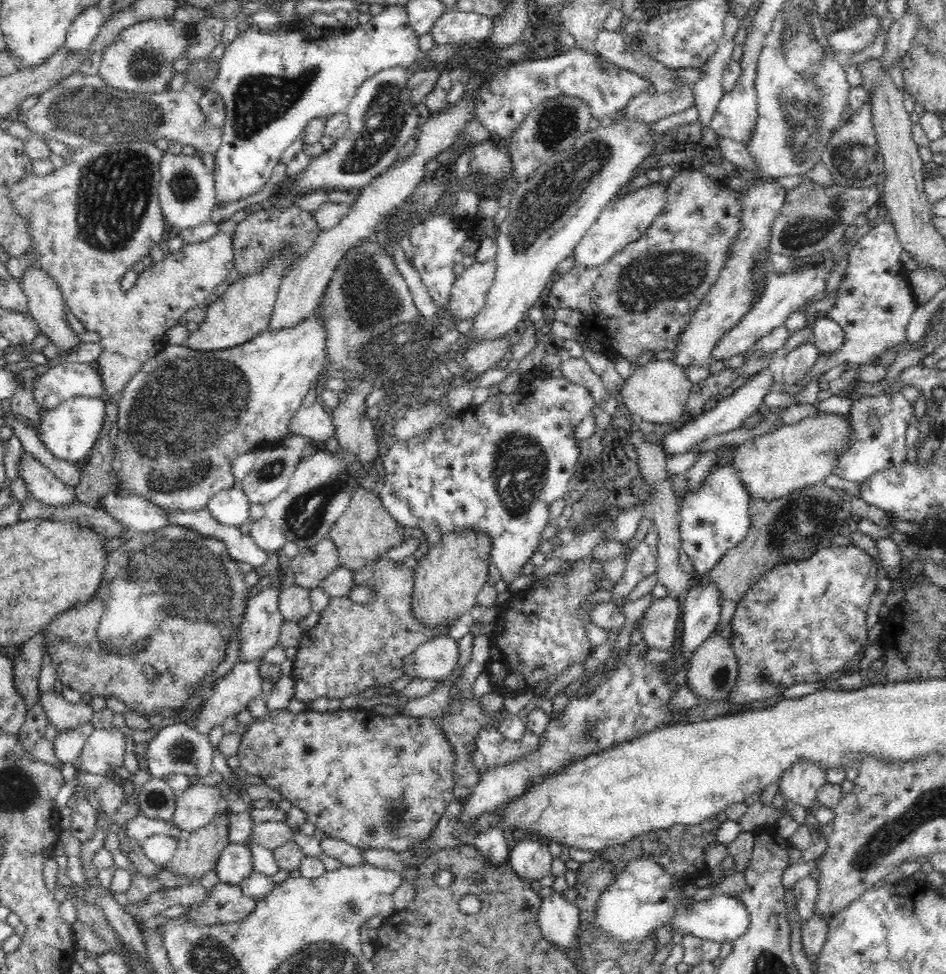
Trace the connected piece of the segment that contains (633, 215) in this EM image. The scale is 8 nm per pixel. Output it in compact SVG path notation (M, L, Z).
M650 183L645 187L628 193L622 199L610 201L600 213L594 224L584 233L576 245L572 258L576 267L592 269L608 263L618 252L622 252L632 241L642 236L649 224L663 211L666 200L667 186L662 183Z

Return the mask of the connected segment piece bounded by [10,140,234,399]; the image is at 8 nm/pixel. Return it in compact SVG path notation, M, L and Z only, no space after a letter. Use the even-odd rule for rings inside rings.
M148 140L148 142L140 141L128 141L122 143L90 143L88 146L82 146L78 150L71 150L68 159L66 160L65 167L61 169L55 169L52 174L48 176L36 176L33 172L18 182L14 188L12 188L12 194L10 199L14 203L14 209L16 213L20 213L28 225L30 225L30 235L32 235L32 242L27 249L26 254L32 256L32 268L38 268L44 270L48 275L53 276L56 283L59 285L60 291L63 295L63 300L67 309L70 309L74 316L84 325L86 331L94 331L100 334L100 347L102 347L101 355L98 357L98 364L101 377L103 378L103 385L106 388L106 394L114 399L120 397L123 391L127 388L128 380L132 378L141 368L141 366L147 360L152 360L153 356L156 356L156 348L160 348L160 338L172 327L184 321L186 312L201 306L205 307L209 300L213 297L213 292L222 283L227 281L227 277L230 274L234 266L234 254L233 254L233 242L232 237L229 234L229 228L221 227L212 238L199 243L186 243L182 245L182 248L178 252L171 252L164 257L164 260L160 262L154 262L154 266L150 268L144 268L144 272L138 275L138 281L136 285L127 292L124 292L121 288L121 282L123 275L132 269L134 264L140 262L142 257L151 256L150 248L154 245L159 246L159 242L164 240L164 226L165 216L163 215L161 204L159 201L159 182L160 176L160 161L164 156L165 151L160 151L154 145L154 141Z

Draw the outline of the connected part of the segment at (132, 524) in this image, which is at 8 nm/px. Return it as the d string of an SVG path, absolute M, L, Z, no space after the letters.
M111 490L100 507L132 533L156 532L168 525L168 513L142 497L116 496Z

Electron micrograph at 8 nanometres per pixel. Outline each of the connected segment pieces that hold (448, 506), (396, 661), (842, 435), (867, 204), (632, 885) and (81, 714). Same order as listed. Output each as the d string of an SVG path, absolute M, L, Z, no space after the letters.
M542 368L532 369L526 376L522 376L519 385L516 392L512 392L512 394L500 392L500 394L491 395L484 404L480 404L480 406L472 405L461 414L455 414L439 425L434 425L424 432L419 432L410 440L394 442L389 449L384 449L383 465L386 472L383 477L382 491L379 495L386 510L398 524L401 524L402 527L418 528L418 530L422 530L424 535L430 534L430 532L440 532L441 535L452 534L452 532L462 532L462 530L479 530L479 532L488 534L490 541L492 541L492 551L489 552L491 562L496 565L496 568L501 572L502 579L507 583L521 575L522 565L529 562L532 552L540 546L542 530L547 525L550 504L567 494L580 458L580 449L578 448L578 441L574 437L574 430L582 422L582 419L593 412L595 406L592 394L586 388L572 383L564 376L552 377Z
M382 558L354 574L354 586L352 588L366 583L376 589L376 596L372 602L356 604L349 598L349 595L338 598L330 597L328 605L320 612L320 618L315 626L303 632L303 637L297 646L291 673L295 682L295 698L306 704L322 696L341 700L350 694L362 692L366 688L392 686L394 680L398 680L404 674L401 664L405 656L414 652L414 649L417 649L420 644L424 644L427 640L436 636L447 636L451 624L430 628L425 624L419 624L413 617L411 604L414 568L396 567L394 563L391 559Z
M819 413L800 420L798 424L780 423L769 433L759 435L733 451L731 465L745 486L751 502L776 500L795 490L806 488L833 473L837 458L851 442L849 418L844 414Z
M814 181L787 189L784 204L771 226L770 253L802 258L838 246L849 226L875 204L878 195L882 195L878 189L876 184L870 188L852 188L836 183L820 185Z
M638 857L628 864L625 864L624 872L620 872L612 884L600 893L596 908L593 910L593 921L591 926L603 930L605 934L609 934L615 943L618 942L634 942L634 940L642 940L648 934L652 934L654 930L662 928L662 926L671 926L677 934L691 934L702 940L715 940L716 942L732 943L740 938L751 923L748 909L744 903L737 897L726 896L721 893L702 893L692 904L680 903L680 891L682 890L675 884L675 880L670 872L667 872L660 864L648 857Z
M59 688L52 693L41 693L39 702L58 733L74 731L74 728L90 722L94 712L87 698L79 703L70 703L62 697Z

